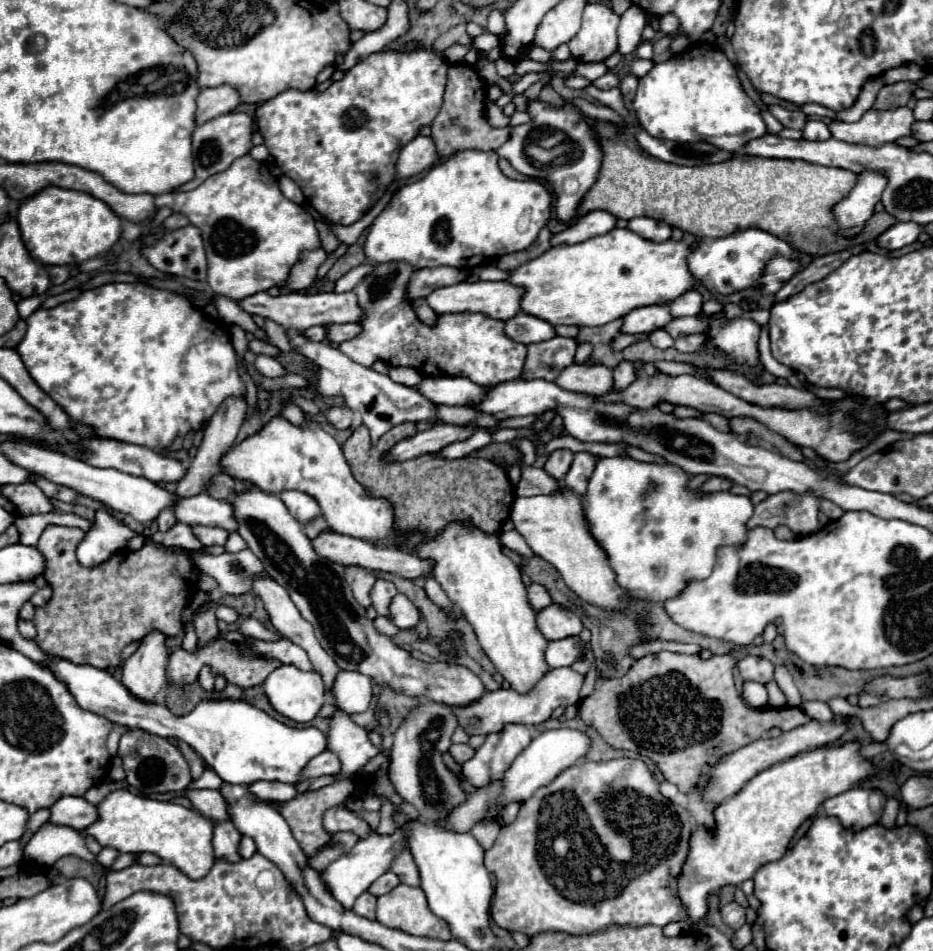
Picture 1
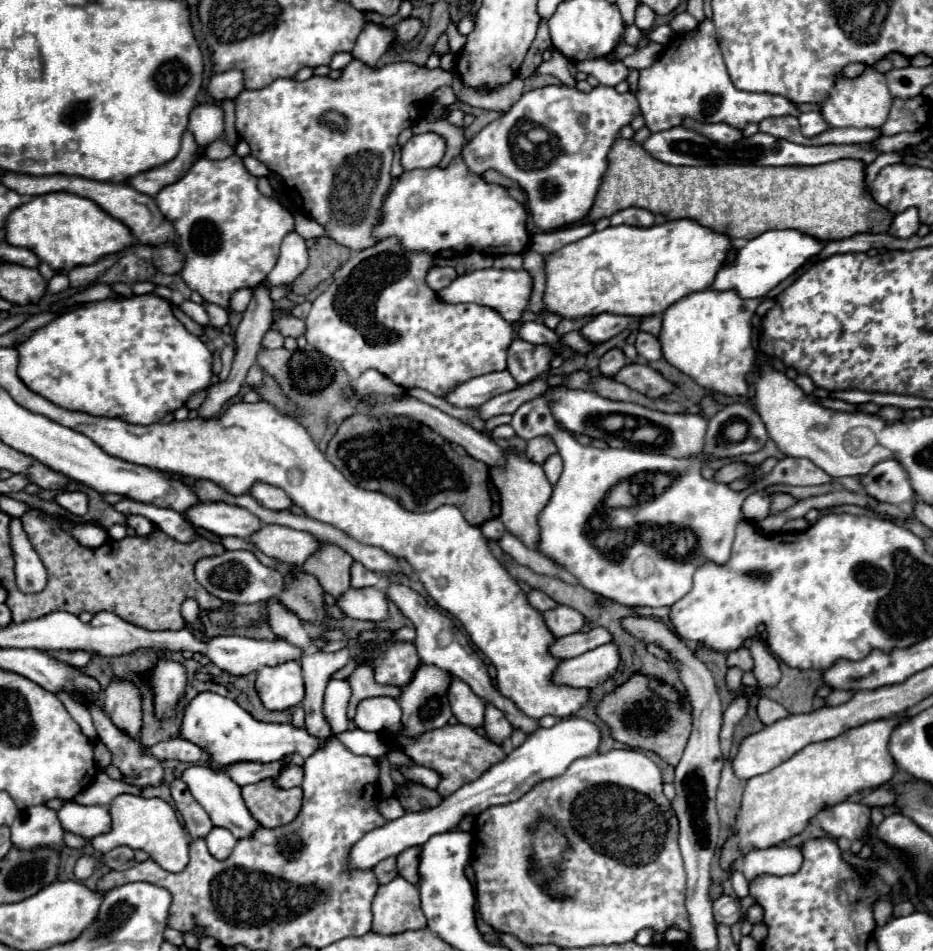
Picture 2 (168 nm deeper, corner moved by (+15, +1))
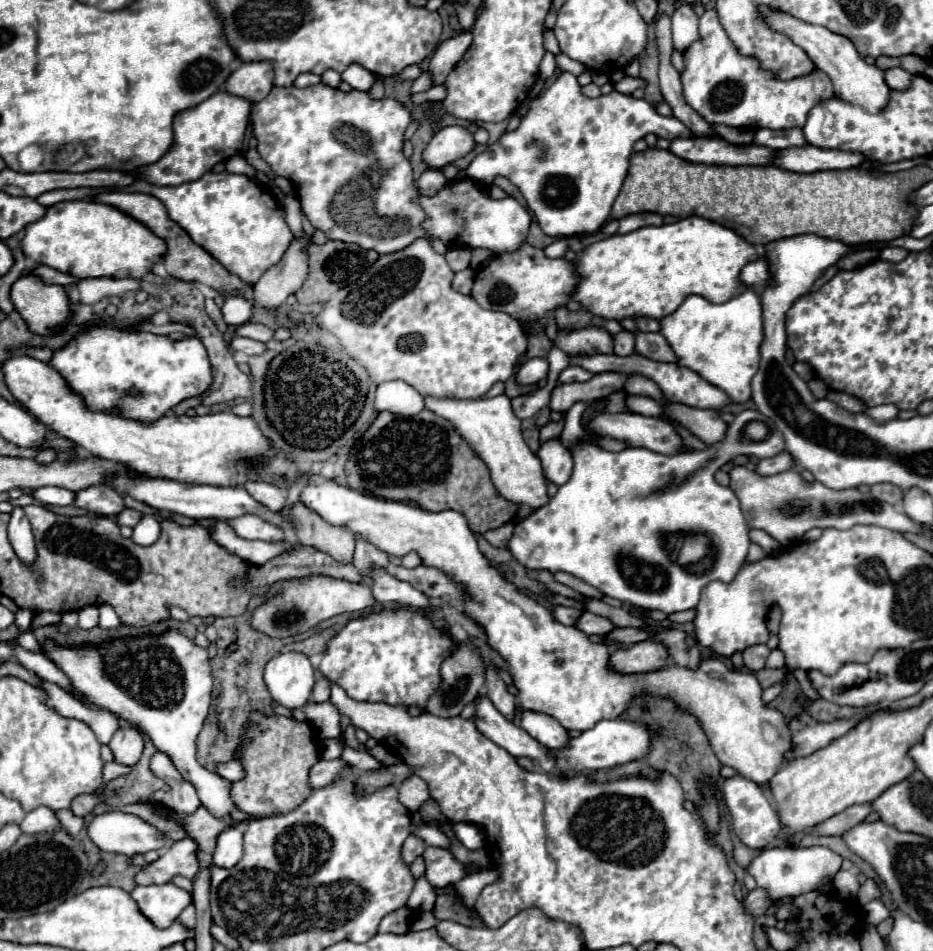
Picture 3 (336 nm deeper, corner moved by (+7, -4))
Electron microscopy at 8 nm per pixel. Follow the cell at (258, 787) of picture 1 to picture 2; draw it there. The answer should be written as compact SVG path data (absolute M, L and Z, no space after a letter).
M288 765L286 769L284 769L284 773L280 773L280 777L278 777L278 787L282 787L282 789L290 789L290 787L298 787L298 785L302 785L302 777L304 777L304 769L302 767L298 767L298 765Z

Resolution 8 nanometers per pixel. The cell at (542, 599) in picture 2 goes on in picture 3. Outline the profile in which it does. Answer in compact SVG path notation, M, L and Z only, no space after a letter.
M554 606L552 614L554 614L554 618L556 618L558 622L572 626L572 624L576 622L576 618L578 618L582 612L576 610L576 608L568 608L568 606Z

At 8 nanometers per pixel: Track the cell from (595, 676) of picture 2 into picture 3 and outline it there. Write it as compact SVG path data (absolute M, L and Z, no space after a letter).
M644 640L632 646L626 646L626 648L618 648L610 654L610 660L608 660L608 668L622 676L660 670L666 664L668 664L666 648L652 640Z

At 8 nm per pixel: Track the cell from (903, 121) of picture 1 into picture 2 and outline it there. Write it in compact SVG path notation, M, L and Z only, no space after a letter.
M866 67L862 75L852 79L844 77L844 73L838 73L830 95L820 105L822 115L830 127L880 127L886 121L890 107L892 95L888 93L886 77L874 67Z

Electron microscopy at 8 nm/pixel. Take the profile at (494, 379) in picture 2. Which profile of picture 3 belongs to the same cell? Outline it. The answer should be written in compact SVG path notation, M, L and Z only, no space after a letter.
M532 358L532 360L526 360L518 368L514 378L516 378L518 386L532 386L532 384L540 382L546 374L548 374L548 362L544 358Z

